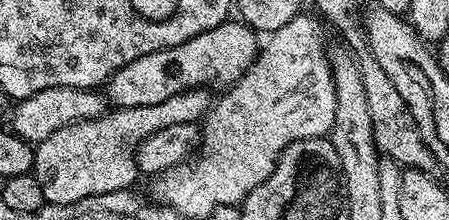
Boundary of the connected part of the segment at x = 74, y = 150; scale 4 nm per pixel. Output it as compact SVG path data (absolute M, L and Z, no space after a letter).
M191 88L165 98L165 102L157 102L157 106L116 107L92 120L78 120L75 124L61 126L61 130L53 130L49 138L34 145L33 175L37 182L41 182L44 201L48 204L72 204L81 202L81 198L130 189L131 183L141 176L135 164L139 144L145 142L149 134L165 130L165 126L202 121L213 100L209 93L207 88Z

